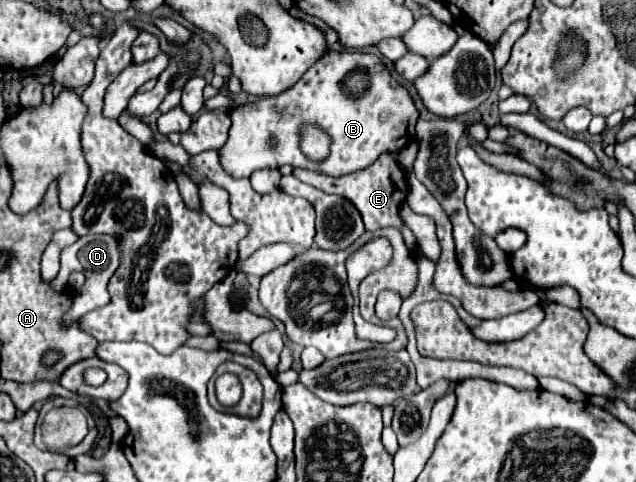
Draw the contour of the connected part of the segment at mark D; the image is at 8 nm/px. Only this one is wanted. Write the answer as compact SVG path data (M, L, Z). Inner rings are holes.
M86 235L86 237L80 237L74 245L68 245L62 249L60 255L60 271L56 278L51 281L51 287L55 291L65 289L70 273L74 271L80 271L86 275L86 283L80 287L80 291L74 295L74 301L72 301L72 307L70 311L64 315L62 323L64 325L72 325L76 319L80 319L84 313L96 309L96 307L102 307L110 301L110 295L108 295L108 281L110 277L114 275L114 271L118 269L120 265L120 255L118 255L118 241L110 235Z

